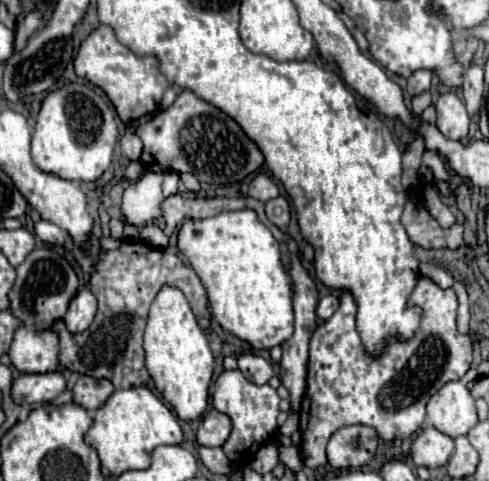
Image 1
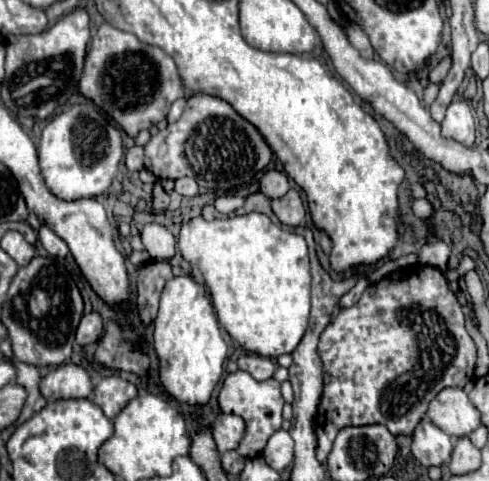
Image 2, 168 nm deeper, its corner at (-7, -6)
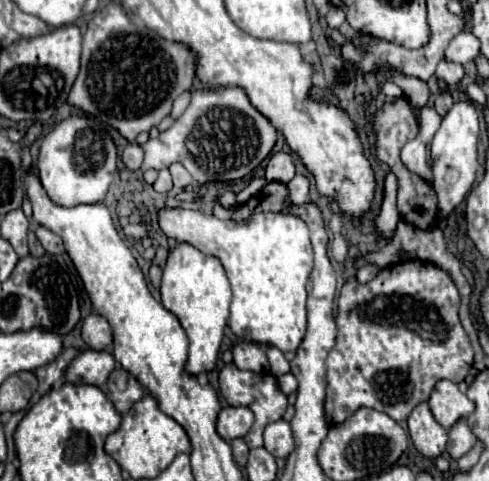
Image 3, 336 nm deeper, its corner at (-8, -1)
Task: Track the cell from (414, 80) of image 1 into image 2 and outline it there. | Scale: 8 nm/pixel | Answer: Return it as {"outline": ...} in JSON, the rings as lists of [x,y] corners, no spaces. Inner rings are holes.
{"outline":[[[445,56],[441,62],[437,62],[437,64],[433,66],[433,70],[429,72],[429,80],[431,80],[431,82],[441,82],[441,80],[447,76],[449,68],[451,68],[451,56]]]}

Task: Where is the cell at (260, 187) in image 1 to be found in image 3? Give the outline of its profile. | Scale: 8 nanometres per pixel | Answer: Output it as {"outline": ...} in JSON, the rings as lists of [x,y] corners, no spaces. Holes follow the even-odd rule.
{"outline":[[[276,153],[270,157],[268,165],[266,165],[266,175],[264,179],[270,181],[278,181],[278,183],[288,183],[292,177],[296,175],[296,167],[294,161],[288,153]]]}

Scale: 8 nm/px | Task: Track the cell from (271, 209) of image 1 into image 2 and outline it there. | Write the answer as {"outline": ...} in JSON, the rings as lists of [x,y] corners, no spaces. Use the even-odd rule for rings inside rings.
{"outline":[[[289,190],[283,198],[273,200],[273,212],[287,226],[299,226],[305,222],[305,208],[297,190]]]}

